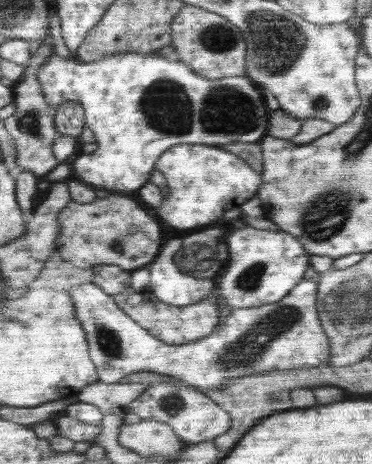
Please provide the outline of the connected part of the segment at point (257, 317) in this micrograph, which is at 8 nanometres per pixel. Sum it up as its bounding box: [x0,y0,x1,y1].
[68,277,330,390]

